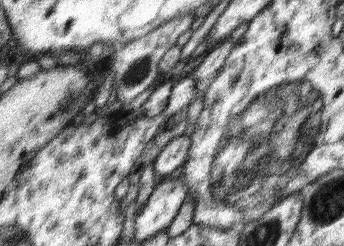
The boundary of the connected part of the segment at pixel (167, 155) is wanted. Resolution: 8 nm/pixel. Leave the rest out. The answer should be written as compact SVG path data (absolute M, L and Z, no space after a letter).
M176 136L162 148L162 152L153 161L153 168L159 180L176 171L186 162L188 149L191 146L190 136Z

